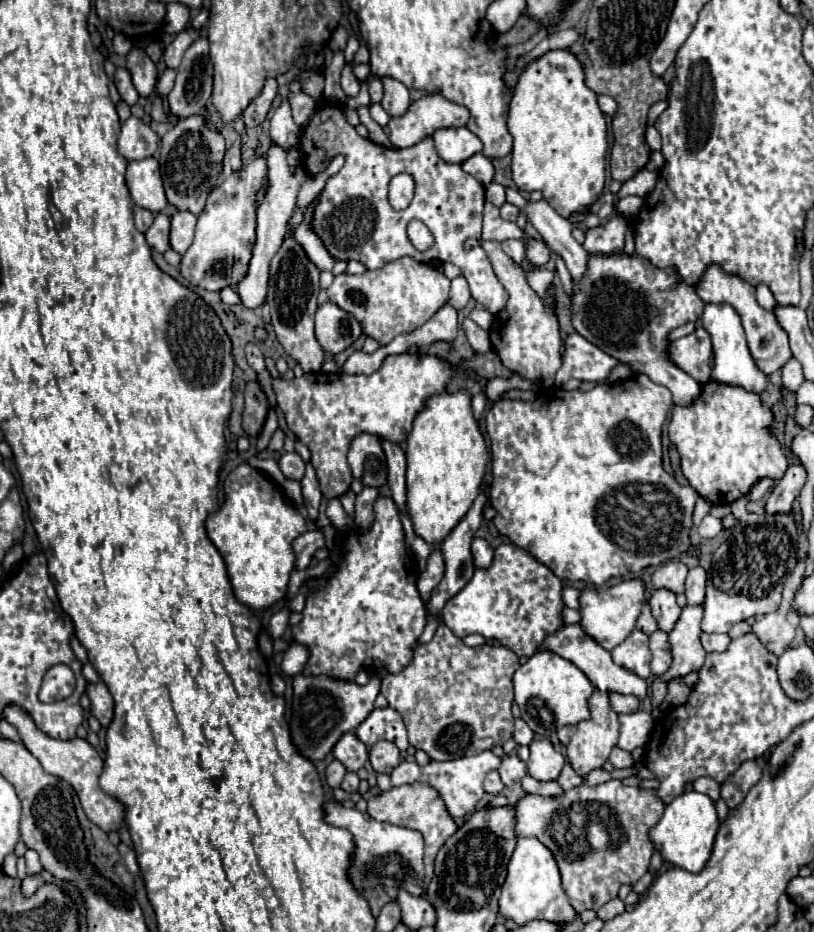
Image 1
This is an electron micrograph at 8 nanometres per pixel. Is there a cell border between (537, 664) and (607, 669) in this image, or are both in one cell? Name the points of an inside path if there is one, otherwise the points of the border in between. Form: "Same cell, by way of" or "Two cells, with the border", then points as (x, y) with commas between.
Two cells, with the border (539, 651), (551, 651), (574, 663), (578, 669), (581, 669), (586, 674), (586, 677), (589, 677), (595, 690)

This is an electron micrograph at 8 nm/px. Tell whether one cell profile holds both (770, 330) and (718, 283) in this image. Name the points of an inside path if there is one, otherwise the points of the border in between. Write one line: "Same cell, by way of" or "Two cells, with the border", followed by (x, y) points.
Same cell, by way of (758, 317), (746, 310)

